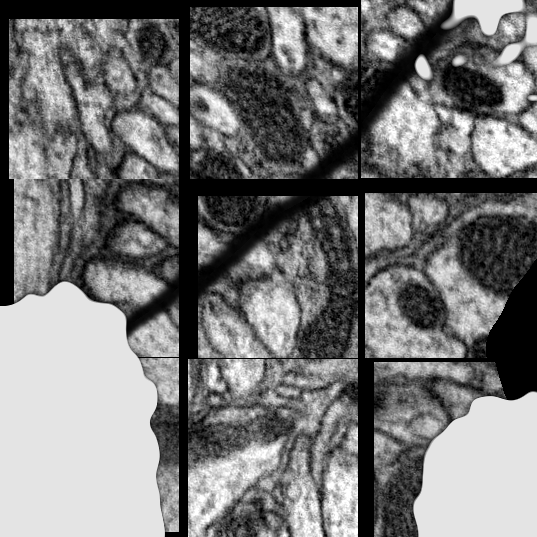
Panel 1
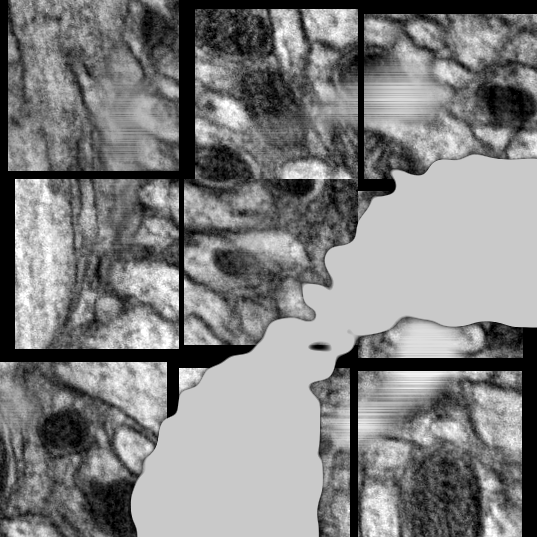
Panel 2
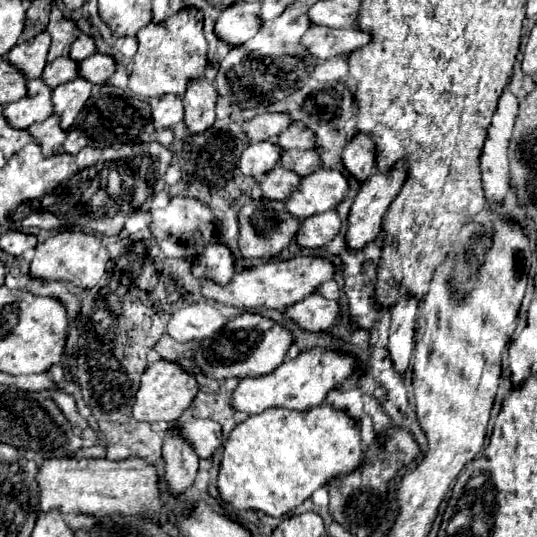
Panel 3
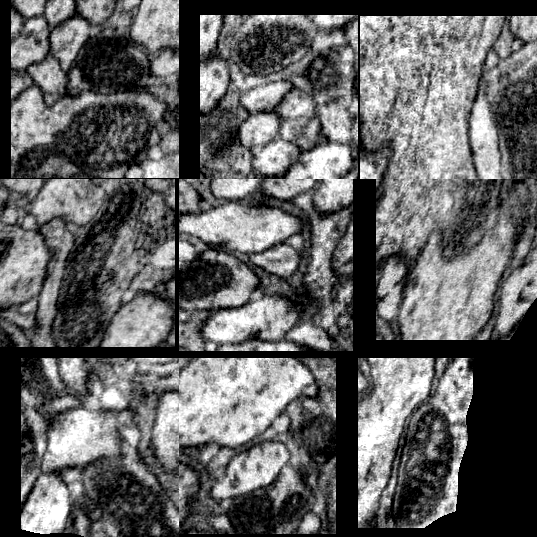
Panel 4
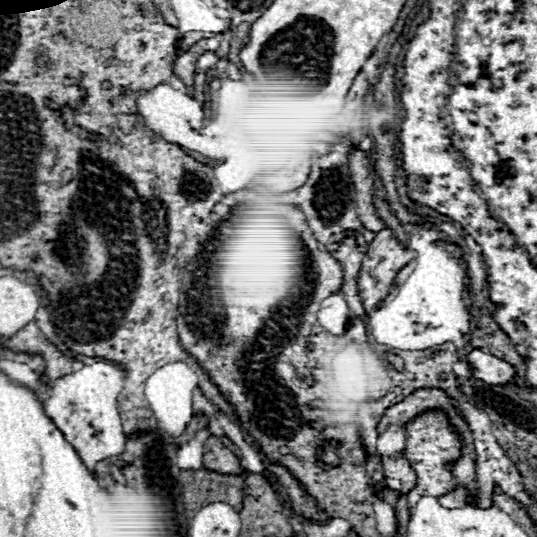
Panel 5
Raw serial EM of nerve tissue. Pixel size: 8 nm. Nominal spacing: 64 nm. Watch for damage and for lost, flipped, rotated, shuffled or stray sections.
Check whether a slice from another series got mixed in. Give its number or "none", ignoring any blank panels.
5

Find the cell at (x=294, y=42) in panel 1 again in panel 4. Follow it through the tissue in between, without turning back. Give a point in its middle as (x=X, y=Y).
(x=211, y=77)

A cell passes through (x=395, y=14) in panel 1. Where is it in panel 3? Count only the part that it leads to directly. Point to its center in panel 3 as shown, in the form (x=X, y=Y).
(x=84, y=46)

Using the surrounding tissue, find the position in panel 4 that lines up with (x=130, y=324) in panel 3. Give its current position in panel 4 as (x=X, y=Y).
(x=120, y=252)

